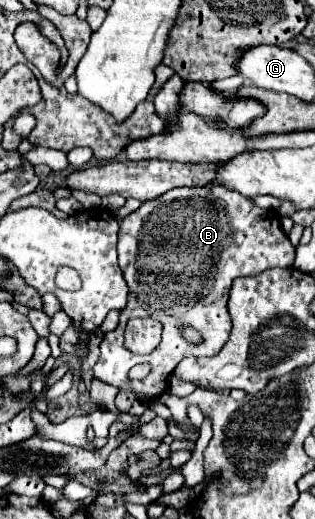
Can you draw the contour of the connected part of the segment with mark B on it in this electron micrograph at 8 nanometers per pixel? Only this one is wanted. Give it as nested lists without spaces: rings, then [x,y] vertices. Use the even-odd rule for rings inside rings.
[[[215,183],[215,185],[205,185],[205,187],[179,187],[179,189],[171,189],[171,191],[163,193],[163,197],[157,197],[155,201],[143,203],[137,211],[133,211],[131,215],[127,215],[127,217],[121,221],[117,251],[119,251],[119,267],[121,267],[121,271],[123,271],[123,275],[125,275],[127,285],[129,285],[127,307],[121,311],[119,325],[117,325],[113,331],[105,333],[105,337],[103,337],[103,341],[101,341],[101,355],[99,355],[99,361],[97,361],[95,367],[93,367],[93,375],[95,375],[97,379],[101,379],[101,381],[105,381],[105,383],[109,383],[109,385],[113,385],[113,387],[117,387],[119,391],[131,391],[131,393],[135,393],[141,403],[151,403],[153,399],[161,397],[161,395],[167,391],[167,379],[171,377],[175,365],[177,365],[183,357],[189,357],[189,355],[193,355],[193,357],[203,357],[203,355],[205,355],[205,357],[213,357],[213,355],[219,353],[219,349],[227,343],[227,337],[229,337],[229,333],[231,333],[231,315],[227,313],[227,297],[229,297],[229,289],[231,289],[233,279],[245,277],[245,275],[257,275],[257,273],[261,273],[263,269],[269,269],[269,267],[285,267],[285,265],[291,267],[291,265],[293,265],[293,259],[295,259],[295,247],[291,245],[289,237],[287,237],[287,235],[283,233],[283,229],[281,229],[281,217],[279,217],[275,211],[271,211],[271,209],[261,209],[261,207],[257,207],[257,205],[253,203],[253,199],[243,197],[241,193],[235,193],[235,191],[231,191],[231,189],[227,189],[227,187],[219,185],[219,183]],[[147,315],[163,323],[163,339],[161,339],[161,343],[153,349],[153,353],[149,353],[149,355],[135,355],[135,353],[127,351],[125,345],[123,345],[123,329],[125,329],[125,323],[127,323],[131,317],[147,317]],[[181,327],[191,327],[191,329],[195,329],[197,333],[201,333],[201,343],[191,343],[191,341],[187,341],[187,339],[183,337],[183,333],[181,333]],[[137,363],[149,363],[149,365],[151,365],[151,373],[149,373],[143,381],[131,381],[131,379],[127,377],[129,369],[131,369],[133,365],[137,365]]]

